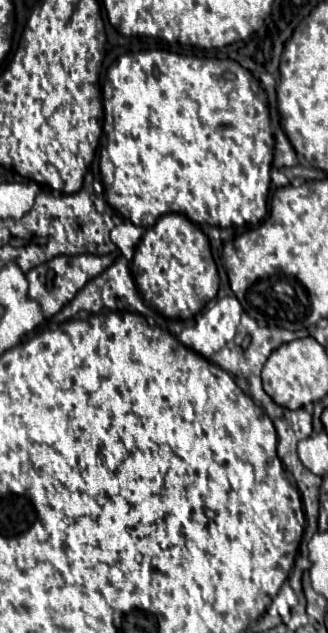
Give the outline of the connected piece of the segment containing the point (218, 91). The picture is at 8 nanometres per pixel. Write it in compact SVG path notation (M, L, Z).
M144 50L136 54L124 54L108 68L108 94L102 98L104 104L104 126L100 138L100 174L104 184L104 194L108 204L118 210L126 220L136 226L150 228L158 216L168 212L178 212L188 216L194 224L210 224L210 226L252 226L260 224L267 216L268 196L271 186L270 171L274 155L274 136L270 130L270 116L266 108L266 96L260 88L260 82L242 68L238 62L226 60L208 60L196 56L182 56L168 50Z

